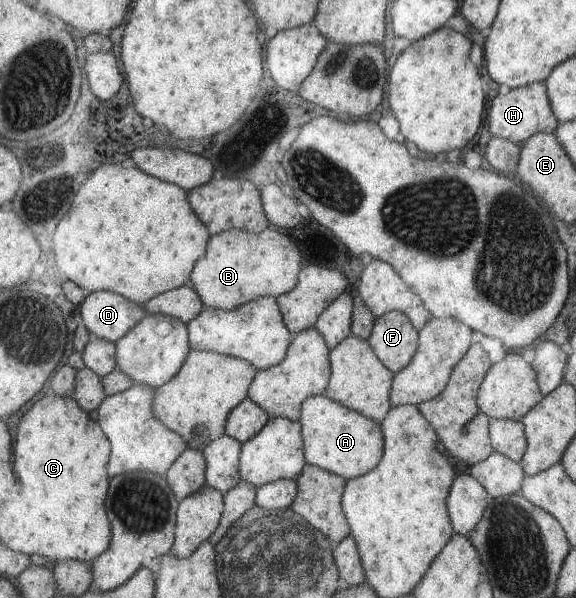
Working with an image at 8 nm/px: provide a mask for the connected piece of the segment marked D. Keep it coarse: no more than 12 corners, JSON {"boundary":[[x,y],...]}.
{"boundary":[[113,291],[81,308],[92,334],[114,343],[149,313]]}

